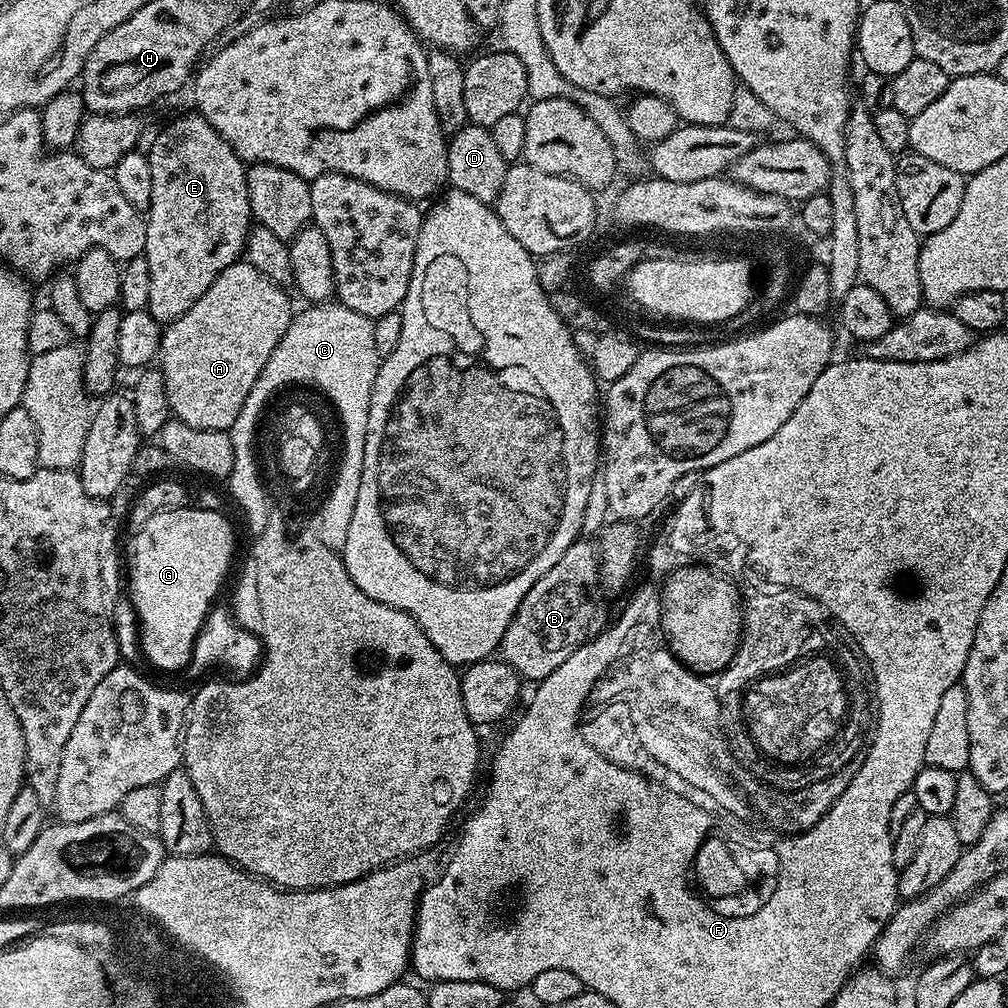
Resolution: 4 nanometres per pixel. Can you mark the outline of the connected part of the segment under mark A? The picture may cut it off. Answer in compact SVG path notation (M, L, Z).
M237 262L218 274L210 290L206 290L206 294L186 310L186 314L163 329L158 367L164 374L166 398L175 419L198 430L228 432L231 429L234 418L238 418L238 414L242 414L242 406L246 406L246 394L250 394L254 382L258 382L258 374L262 374L266 362L270 362L274 346L282 342L282 334L286 334L292 321L294 307L284 292L287 291L281 285L258 274L254 266Z

